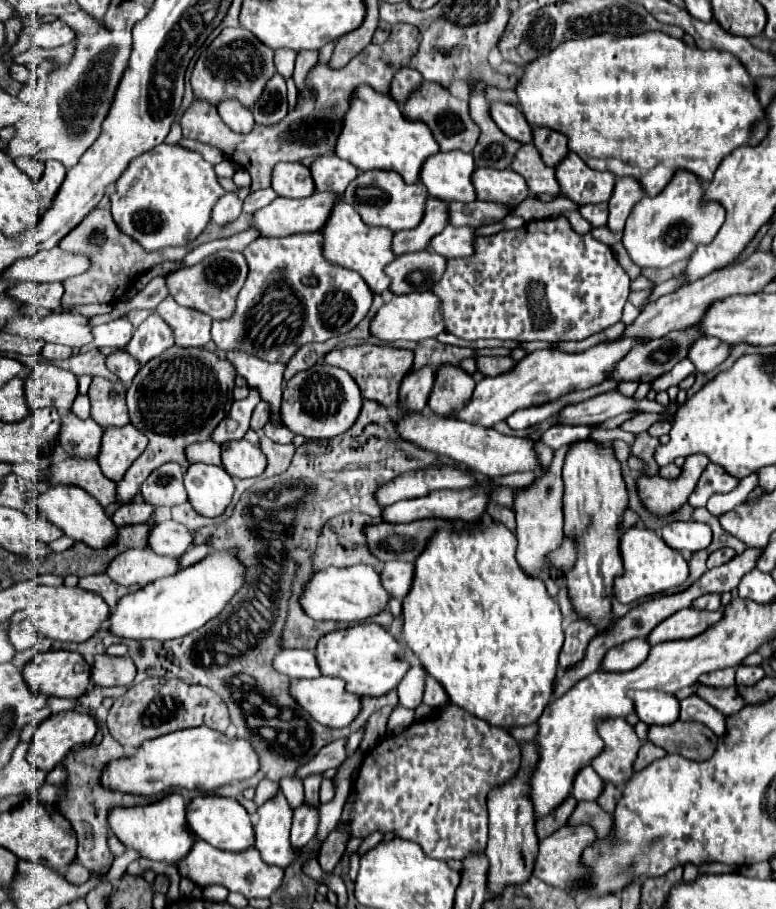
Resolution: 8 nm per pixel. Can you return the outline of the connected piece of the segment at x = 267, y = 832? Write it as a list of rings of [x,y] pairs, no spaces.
[[[279,790],[269,802],[257,808],[259,820],[255,822],[255,848],[261,852],[261,858],[267,864],[275,864],[287,868],[299,856],[299,850],[291,848],[289,832],[293,810]]]

